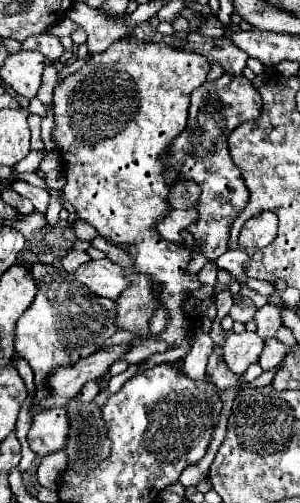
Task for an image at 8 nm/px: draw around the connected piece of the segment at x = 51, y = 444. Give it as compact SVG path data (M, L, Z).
M66 407L46 409L34 415L28 431L28 443L36 455L48 455L66 443L70 417Z

